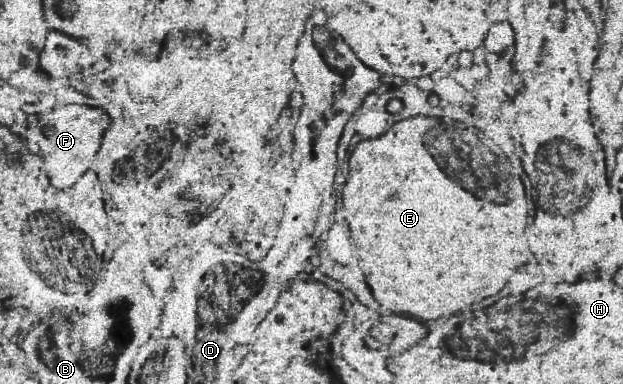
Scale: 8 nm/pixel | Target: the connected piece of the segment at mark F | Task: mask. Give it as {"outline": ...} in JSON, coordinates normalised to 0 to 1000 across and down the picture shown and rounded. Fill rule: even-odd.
{"outline":[[[106,271],[90,281],[80,297],[64,302],[64,328],[61,328],[61,349],[64,349],[64,401],[74,417],[74,448],[80,474],[90,490],[109,490],[116,484],[128,458],[135,458],[144,432],[148,417],[161,385],[164,370],[164,344],[173,323],[173,302],[164,297],[164,286],[148,271]]]}

